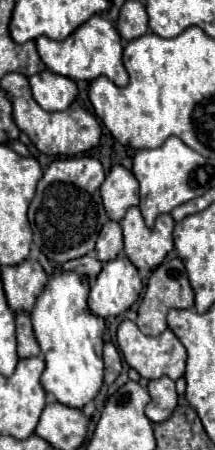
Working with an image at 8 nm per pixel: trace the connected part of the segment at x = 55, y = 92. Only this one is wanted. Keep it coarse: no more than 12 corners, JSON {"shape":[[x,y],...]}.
{"shape":[[43,70],[29,84],[49,112],[69,108],[79,96],[75,80]]}

